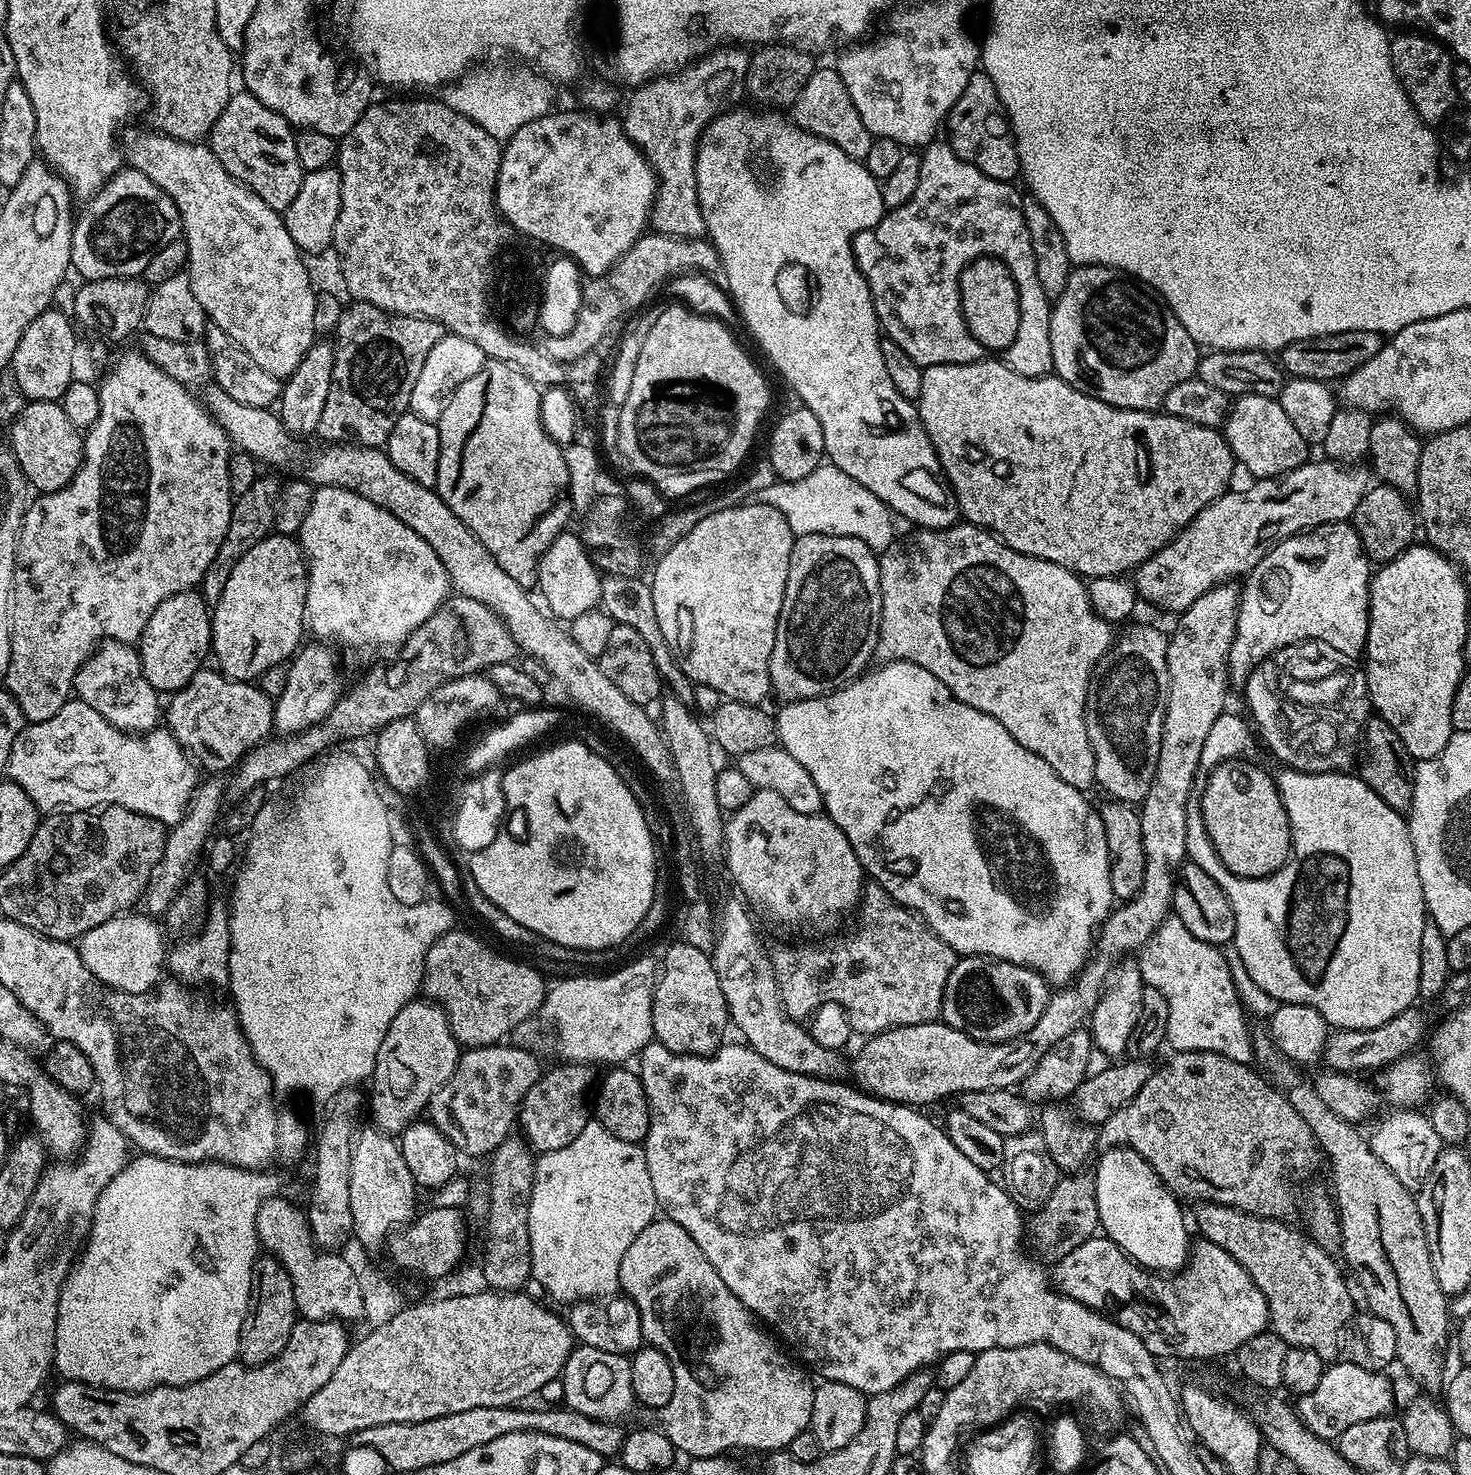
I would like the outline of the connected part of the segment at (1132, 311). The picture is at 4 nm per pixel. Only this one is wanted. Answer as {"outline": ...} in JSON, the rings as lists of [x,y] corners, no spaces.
{"outline":[[[1081,264],[1073,267],[1066,290],[1062,295],[1055,297],[1054,303],[1051,305],[1048,314],[1048,341],[1050,342],[1048,355],[1052,357],[1051,371],[1061,380],[1074,385],[1075,388],[1084,389],[1094,398],[1098,398],[1110,406],[1125,408],[1126,410],[1138,410],[1139,412],[1157,411],[1163,405],[1166,394],[1170,394],[1170,390],[1174,390],[1174,386],[1178,386],[1178,382],[1193,379],[1196,376],[1196,368],[1200,364],[1202,355],[1196,340],[1190,338],[1186,326],[1182,326],[1182,322],[1178,322],[1174,310],[1170,310],[1170,306],[1158,293],[1139,283],[1136,277],[1128,275],[1127,272],[1121,272],[1119,268],[1107,268],[1101,264]]]}

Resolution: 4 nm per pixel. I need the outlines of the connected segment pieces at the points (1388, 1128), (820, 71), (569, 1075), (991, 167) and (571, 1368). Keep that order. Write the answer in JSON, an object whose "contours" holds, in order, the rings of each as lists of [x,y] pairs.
{"contours":[[[[1393,1109],[1390,1114],[1382,1117],[1369,1131],[1368,1141],[1371,1150],[1381,1159],[1390,1172],[1408,1189],[1417,1191],[1426,1175],[1430,1172],[1434,1160],[1444,1147],[1443,1141],[1438,1137],[1427,1113],[1419,1109]]],[[[817,67],[810,82],[806,82],[806,86],[802,86],[802,90],[796,95],[794,111],[796,111],[795,123],[806,131],[813,132],[815,136],[834,142],[842,151],[850,154],[850,158],[863,162],[866,154],[870,154],[873,136],[870,130],[866,130],[866,122],[862,122],[858,110],[854,110],[854,102],[850,102],[850,90],[846,90],[846,82],[842,82],[835,67]]],[[[560,1062],[557,1065],[549,1072],[547,1069],[540,1080],[530,1086],[526,1098],[520,1103],[518,1128],[523,1139],[528,1141],[529,1148],[536,1154],[569,1145],[590,1121],[590,1093],[598,1080],[597,1069],[591,1064]]],[[[977,70],[966,82],[966,90],[954,102],[954,106],[948,111],[946,121],[946,143],[970,166],[982,170],[995,180],[1015,181],[1020,176],[1020,159],[1016,149],[1016,139],[1012,137],[1012,125],[1008,122],[1008,114],[1005,112],[1002,102],[998,98],[998,90],[994,90],[994,82],[982,70]]],[[[577,1345],[564,1363],[560,1379],[563,1382],[565,1407],[580,1414],[608,1423],[623,1421],[636,1408],[633,1382],[630,1379],[631,1359],[627,1355],[610,1353]]]]}

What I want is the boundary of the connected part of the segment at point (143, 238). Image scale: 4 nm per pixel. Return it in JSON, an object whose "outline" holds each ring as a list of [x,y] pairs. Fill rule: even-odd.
{"outline":[[[127,166],[115,172],[81,208],[72,225],[71,267],[84,280],[139,277],[150,258],[182,232],[180,211],[172,199],[146,174]]]}

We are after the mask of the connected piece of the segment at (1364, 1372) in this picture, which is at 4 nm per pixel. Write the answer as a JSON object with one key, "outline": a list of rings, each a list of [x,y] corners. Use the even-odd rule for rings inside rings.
{"outline":[[[1332,1362],[1322,1374],[1322,1382],[1314,1386],[1310,1394],[1299,1397],[1298,1411],[1300,1421],[1308,1431],[1329,1442],[1339,1441],[1340,1435],[1354,1422],[1366,1422],[1370,1418],[1387,1416],[1392,1409],[1392,1384],[1383,1371],[1363,1369],[1349,1362]]]}

